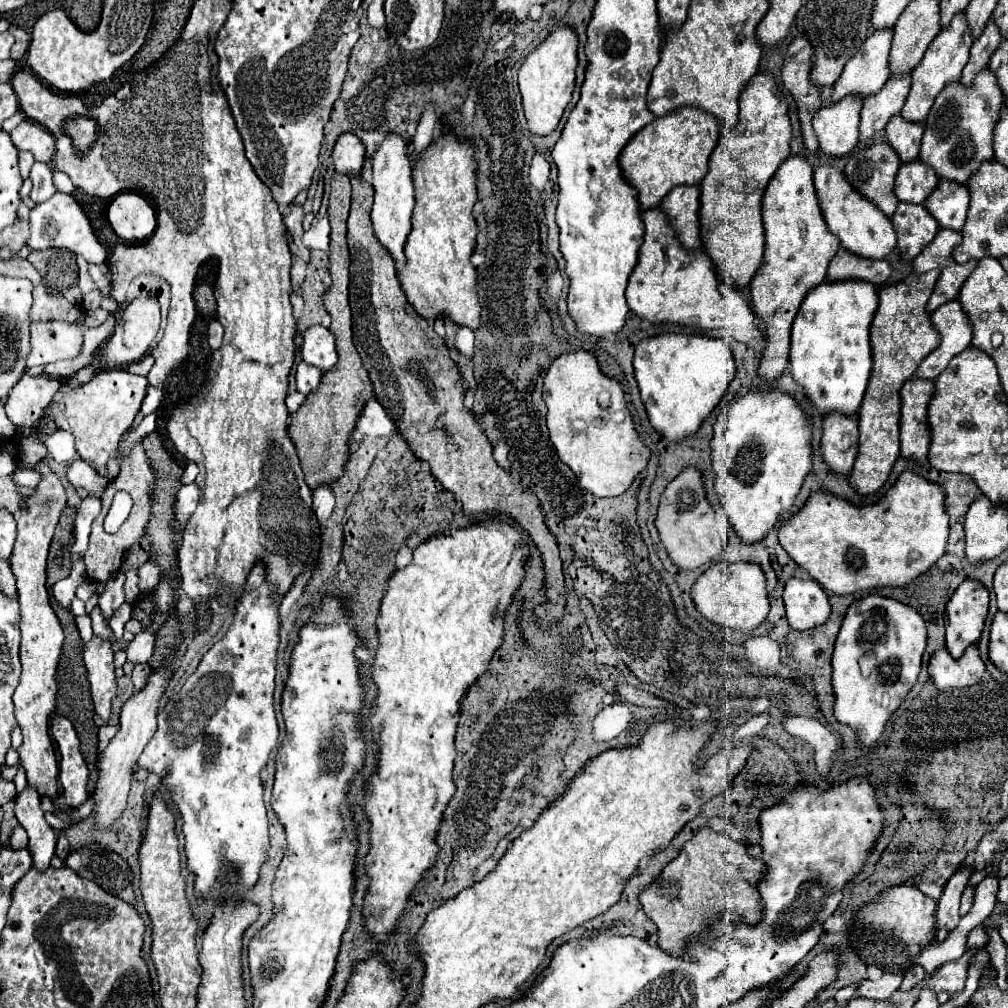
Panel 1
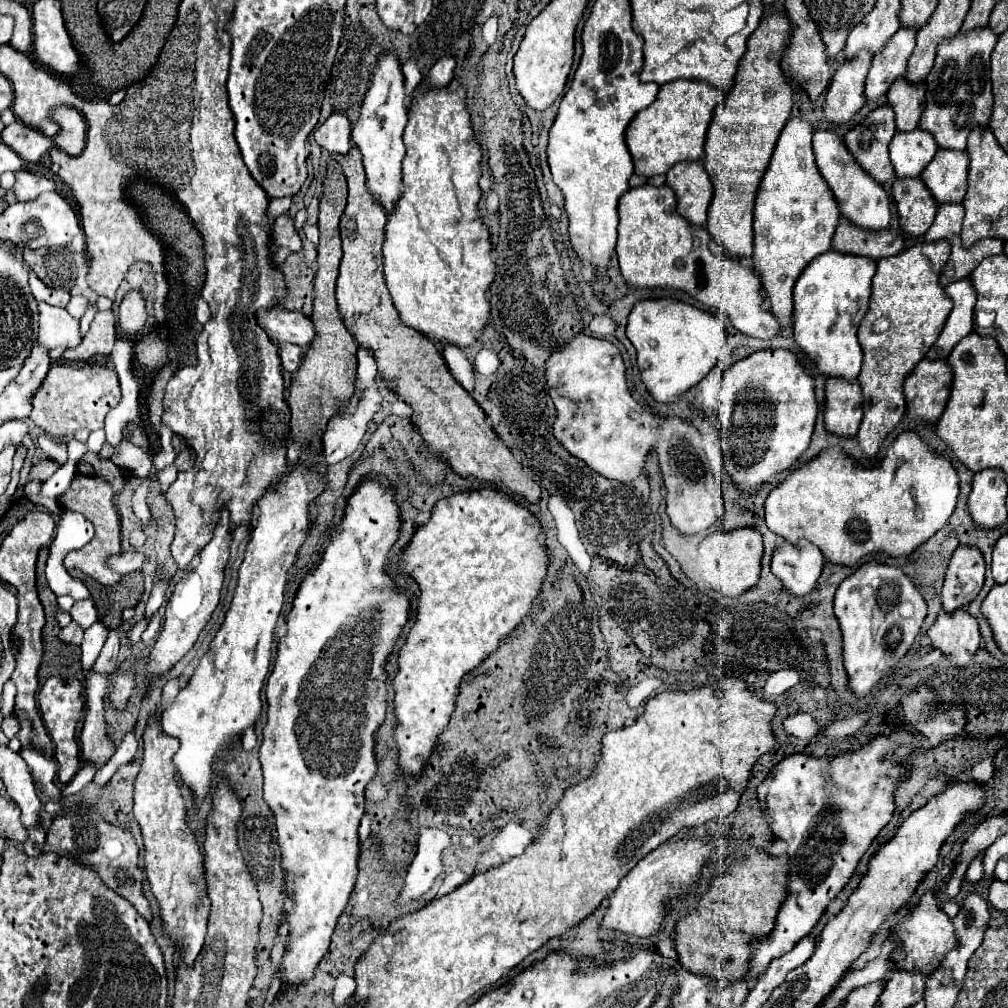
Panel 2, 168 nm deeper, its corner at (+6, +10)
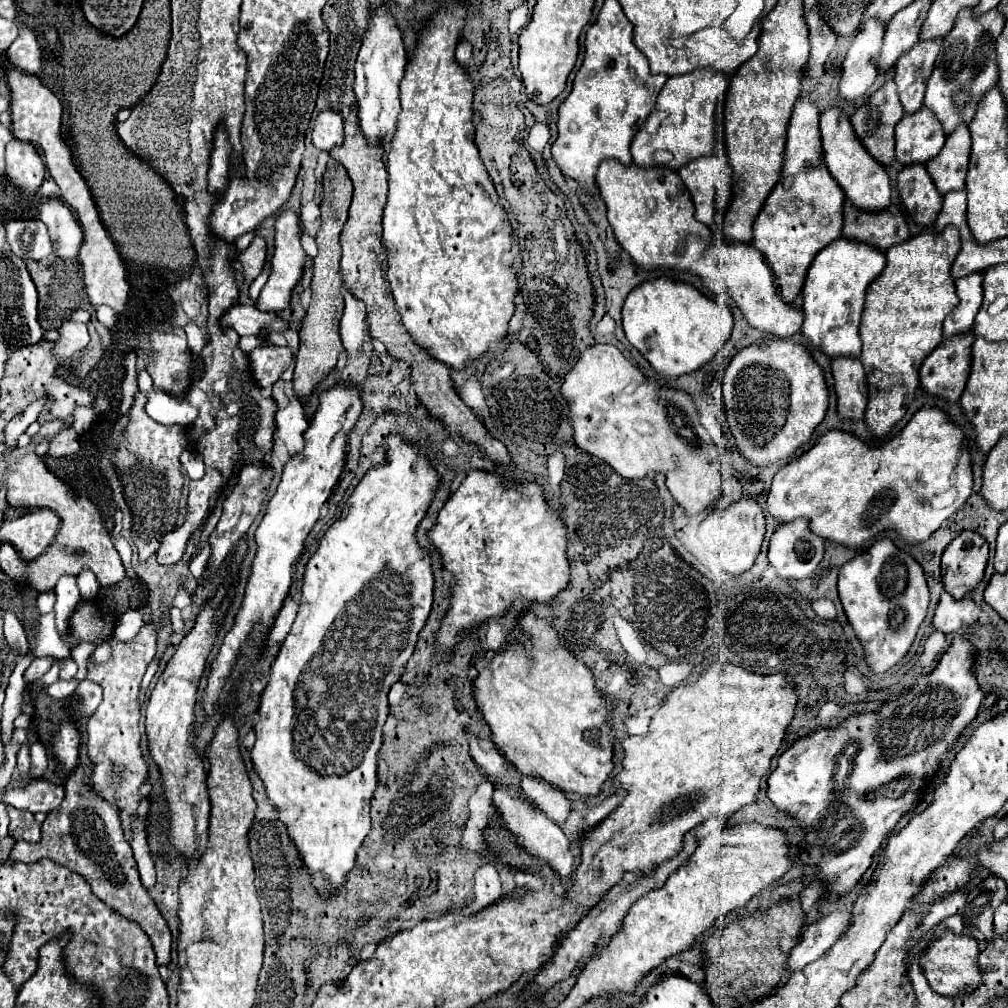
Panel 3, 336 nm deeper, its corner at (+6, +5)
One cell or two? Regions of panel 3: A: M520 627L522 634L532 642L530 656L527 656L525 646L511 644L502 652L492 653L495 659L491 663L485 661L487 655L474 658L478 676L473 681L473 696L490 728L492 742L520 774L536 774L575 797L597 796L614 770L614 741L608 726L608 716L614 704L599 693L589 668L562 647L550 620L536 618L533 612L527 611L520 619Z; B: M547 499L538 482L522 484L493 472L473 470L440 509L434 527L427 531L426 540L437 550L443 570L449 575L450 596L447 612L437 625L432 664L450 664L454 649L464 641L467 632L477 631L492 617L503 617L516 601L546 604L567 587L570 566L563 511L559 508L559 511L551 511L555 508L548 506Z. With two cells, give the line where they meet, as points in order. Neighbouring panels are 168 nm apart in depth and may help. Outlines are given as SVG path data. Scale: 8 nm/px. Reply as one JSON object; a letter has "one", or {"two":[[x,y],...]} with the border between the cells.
{"A":"one","B":"one"}

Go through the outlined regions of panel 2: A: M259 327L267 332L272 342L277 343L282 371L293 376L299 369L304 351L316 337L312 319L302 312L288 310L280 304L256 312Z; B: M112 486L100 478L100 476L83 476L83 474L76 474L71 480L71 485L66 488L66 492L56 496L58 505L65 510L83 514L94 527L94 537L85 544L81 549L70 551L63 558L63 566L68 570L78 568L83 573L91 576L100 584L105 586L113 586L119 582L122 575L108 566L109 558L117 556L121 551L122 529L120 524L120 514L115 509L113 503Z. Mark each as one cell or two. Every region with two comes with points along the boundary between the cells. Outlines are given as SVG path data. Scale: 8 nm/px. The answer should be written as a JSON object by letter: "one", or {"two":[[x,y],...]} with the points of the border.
{"A":{"two":[[277,343],[296,343],[304,350]]},"B":"one"}

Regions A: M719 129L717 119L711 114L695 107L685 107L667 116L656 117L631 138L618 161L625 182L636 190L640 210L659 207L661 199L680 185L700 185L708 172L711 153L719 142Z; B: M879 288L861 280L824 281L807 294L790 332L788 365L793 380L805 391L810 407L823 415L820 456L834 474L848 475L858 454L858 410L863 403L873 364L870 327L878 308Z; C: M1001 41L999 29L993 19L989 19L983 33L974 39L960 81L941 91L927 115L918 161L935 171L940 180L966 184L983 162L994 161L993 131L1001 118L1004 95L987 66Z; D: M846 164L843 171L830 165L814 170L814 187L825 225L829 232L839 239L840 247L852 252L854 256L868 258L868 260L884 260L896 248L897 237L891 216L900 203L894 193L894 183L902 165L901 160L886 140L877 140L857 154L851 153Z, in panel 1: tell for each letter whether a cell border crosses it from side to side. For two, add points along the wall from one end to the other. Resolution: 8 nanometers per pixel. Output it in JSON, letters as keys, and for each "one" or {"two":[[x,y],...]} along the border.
{"A":"one","B":{"two":[[855,415],[844,415],[841,412],[833,411],[823,416]]},"C":{"two":[[986,69],[983,69],[968,87],[960,80]]},"D":{"two":[[843,171],[846,181],[890,219]]}}

